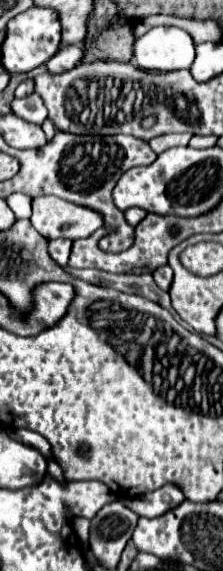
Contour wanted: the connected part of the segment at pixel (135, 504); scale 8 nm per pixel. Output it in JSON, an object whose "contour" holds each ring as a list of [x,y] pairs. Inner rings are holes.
{"contour":[[[162,486],[160,490],[148,492],[140,498],[128,498],[126,506],[130,510],[134,510],[138,516],[146,516],[146,518],[156,518],[162,516],[164,512],[180,506],[180,502],[184,502],[186,496],[180,490],[180,486]]]}

